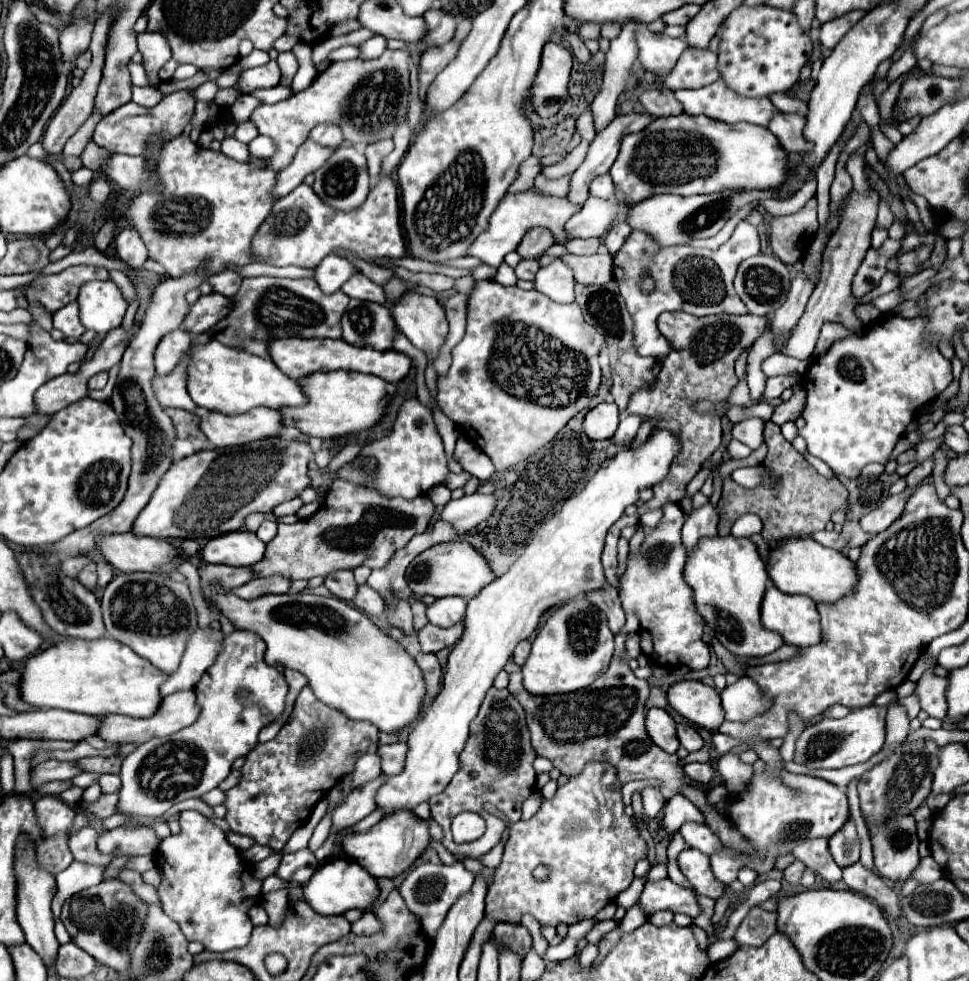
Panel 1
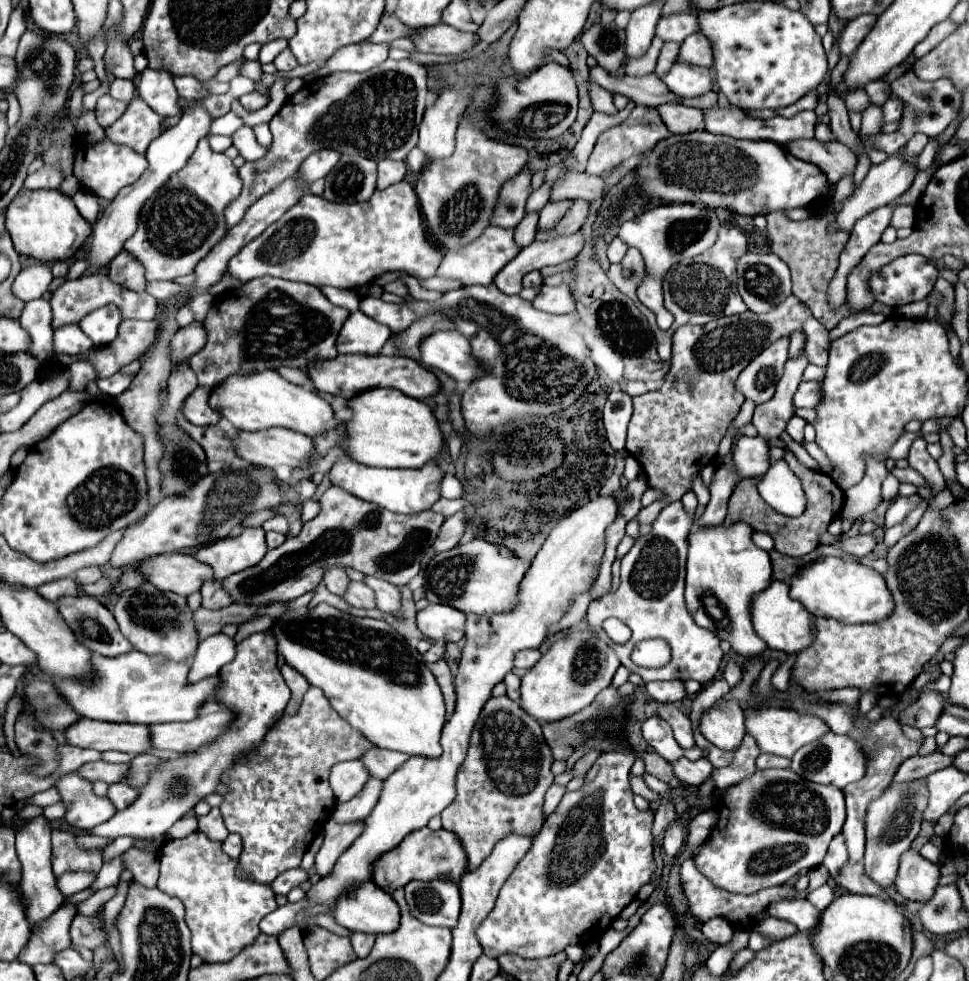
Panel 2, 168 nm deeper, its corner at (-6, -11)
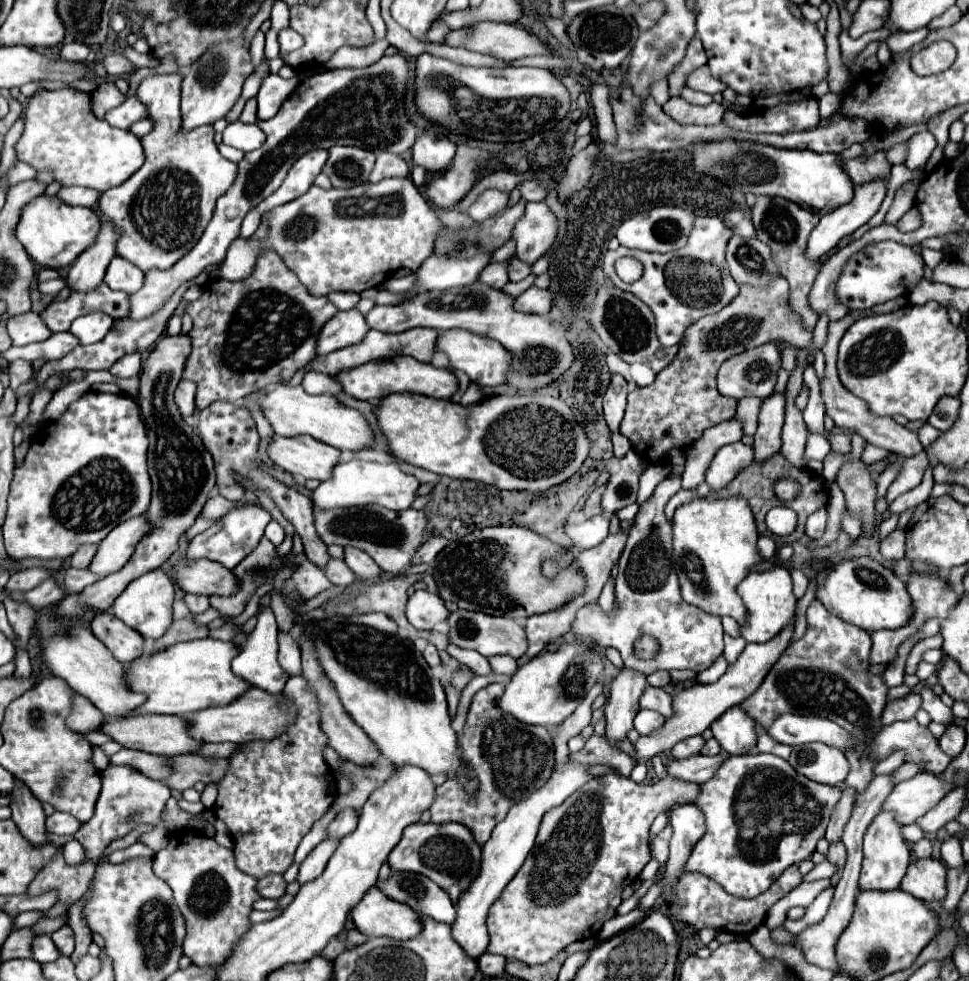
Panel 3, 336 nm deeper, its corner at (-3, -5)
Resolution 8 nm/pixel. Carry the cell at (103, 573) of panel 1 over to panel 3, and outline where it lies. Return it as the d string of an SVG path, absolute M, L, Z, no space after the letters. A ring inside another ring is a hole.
M69 567L67 571L65 571L65 579L63 579L63 587L65 587L65 591L67 593L79 593L79 591L83 591L87 585L91 585L91 583L95 583L99 577L97 575L93 575L91 571L87 571L87 569L73 569L73 567Z

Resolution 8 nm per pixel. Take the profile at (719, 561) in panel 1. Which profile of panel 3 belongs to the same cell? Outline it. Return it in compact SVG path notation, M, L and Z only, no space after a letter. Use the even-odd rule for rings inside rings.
M695 497L689 503L675 509L673 515L673 559L681 585L681 595L687 603L705 609L719 617L733 617L737 623L745 623L745 607L735 593L739 581L743 581L751 567L763 561L757 555L757 529L749 505L743 497L711 499Z

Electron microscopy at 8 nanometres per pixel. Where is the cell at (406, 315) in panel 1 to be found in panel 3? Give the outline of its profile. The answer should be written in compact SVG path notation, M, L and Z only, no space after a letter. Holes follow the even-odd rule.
M451 329L451 331L443 331L439 335L437 349L441 349L443 353L449 355L453 369L465 371L471 377L471 381L479 383L481 387L497 387L497 385L507 383L507 371L513 361L513 353L505 351L505 347L493 339L479 337L465 329Z

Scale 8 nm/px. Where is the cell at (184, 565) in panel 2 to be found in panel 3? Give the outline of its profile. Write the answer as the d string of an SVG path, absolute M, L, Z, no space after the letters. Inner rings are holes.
M199 559L195 563L177 563L177 583L185 593L195 595L233 595L237 593L237 577L221 563Z

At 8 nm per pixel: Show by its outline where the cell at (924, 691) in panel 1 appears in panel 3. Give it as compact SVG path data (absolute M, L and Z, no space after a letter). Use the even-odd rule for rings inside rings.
M907 695L903 699L889 699L887 705L885 705L885 713L881 717L881 723L891 725L893 721L911 719L911 717L915 717L919 707L921 707L921 697L919 695Z

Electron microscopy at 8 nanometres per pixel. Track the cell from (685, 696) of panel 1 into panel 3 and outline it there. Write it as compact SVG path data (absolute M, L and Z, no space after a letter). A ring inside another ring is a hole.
M739 707L727 709L713 725L713 737L729 755L745 755L757 745L755 721Z

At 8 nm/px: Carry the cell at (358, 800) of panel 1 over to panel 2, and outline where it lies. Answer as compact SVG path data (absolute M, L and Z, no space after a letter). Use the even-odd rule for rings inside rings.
M333 818L324 826L324 843L316 855L318 875L326 875L336 865L336 859L352 845L352 841L364 831L364 821L360 823L337 823Z

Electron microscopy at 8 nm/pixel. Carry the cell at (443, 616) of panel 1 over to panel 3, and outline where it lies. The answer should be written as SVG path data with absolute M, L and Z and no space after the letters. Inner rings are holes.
M415 591L407 601L407 619L417 629L435 629L447 621L449 611L443 601L429 591Z

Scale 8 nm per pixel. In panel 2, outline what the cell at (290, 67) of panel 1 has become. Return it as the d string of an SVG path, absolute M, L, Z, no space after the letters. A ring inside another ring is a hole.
M284 49L284 51L274 59L274 65L276 65L276 69L280 69L280 71L292 71L294 67L298 67L296 57L294 57L288 49Z

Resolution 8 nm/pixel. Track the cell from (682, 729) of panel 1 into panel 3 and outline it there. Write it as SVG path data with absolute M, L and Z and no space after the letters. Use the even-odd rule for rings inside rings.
M647 685L641 699L639 699L639 705L641 705L641 709L653 709L653 711L659 711L661 715L665 715L665 717L671 717L673 715L671 701L673 699L665 689Z

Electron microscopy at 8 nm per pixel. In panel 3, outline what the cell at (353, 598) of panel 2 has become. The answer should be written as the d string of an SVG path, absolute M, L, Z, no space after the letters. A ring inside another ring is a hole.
M329 557L325 565L325 575L333 585L353 585L355 583L355 573L345 565L343 559Z

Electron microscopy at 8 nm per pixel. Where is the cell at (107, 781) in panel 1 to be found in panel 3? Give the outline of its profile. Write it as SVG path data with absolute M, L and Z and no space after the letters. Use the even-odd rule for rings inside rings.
M109 765L105 771L101 771L101 777L103 777L103 789L95 805L95 815L87 823L83 823L81 829L73 835L83 845L85 859L89 861L103 859L105 847L111 841L131 833L137 825L141 823L159 825L165 801L171 797L171 789L163 781L149 779L129 765Z

